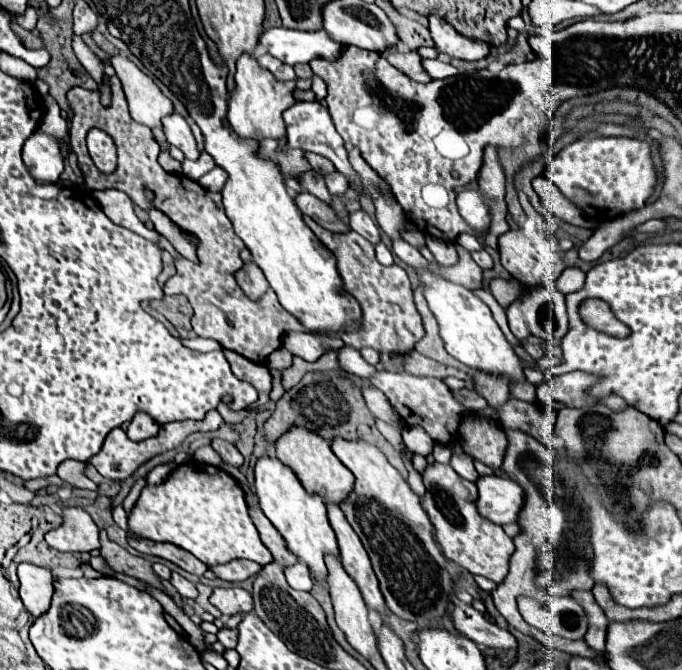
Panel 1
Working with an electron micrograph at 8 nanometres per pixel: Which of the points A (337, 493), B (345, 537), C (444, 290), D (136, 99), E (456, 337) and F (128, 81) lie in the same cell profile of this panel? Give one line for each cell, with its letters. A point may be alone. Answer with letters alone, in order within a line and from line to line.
A
B
C E
D F

